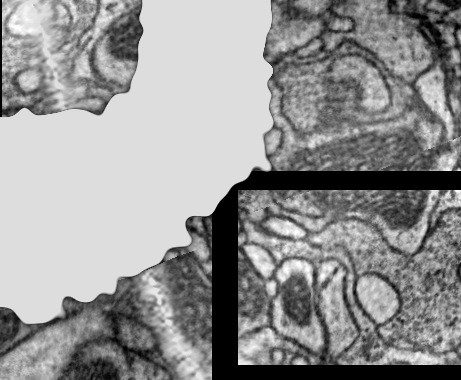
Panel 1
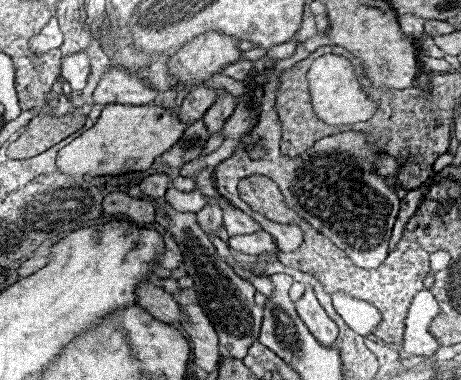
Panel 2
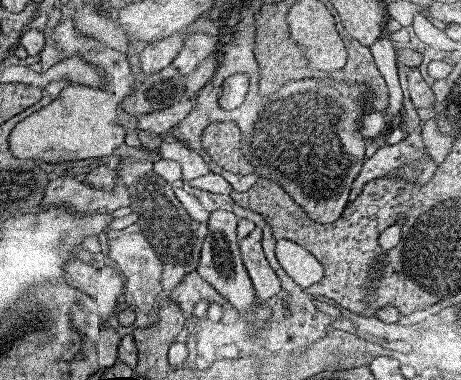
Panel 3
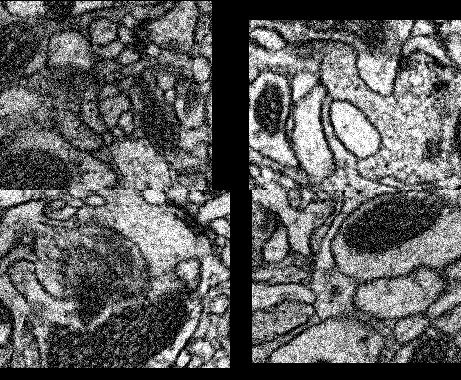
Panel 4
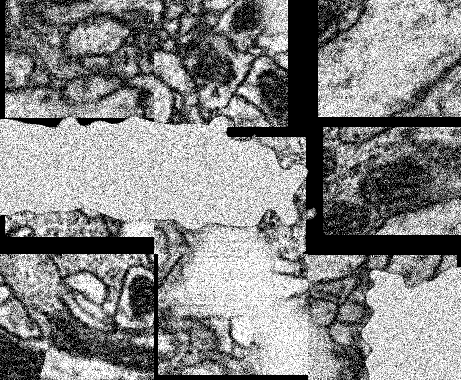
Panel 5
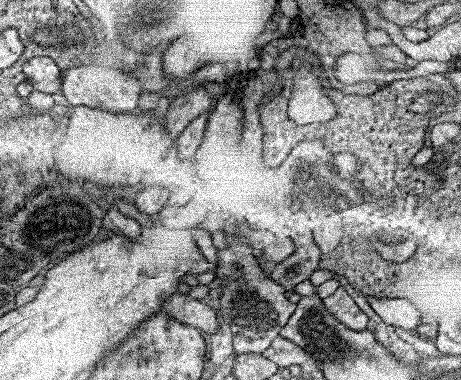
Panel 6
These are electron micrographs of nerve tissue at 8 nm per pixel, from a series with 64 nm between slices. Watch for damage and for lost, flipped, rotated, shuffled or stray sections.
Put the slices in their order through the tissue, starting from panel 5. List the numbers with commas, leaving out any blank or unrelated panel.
5, 6, 2, 3, 1, 4

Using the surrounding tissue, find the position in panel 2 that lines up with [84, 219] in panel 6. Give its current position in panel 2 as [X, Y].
[88, 198]

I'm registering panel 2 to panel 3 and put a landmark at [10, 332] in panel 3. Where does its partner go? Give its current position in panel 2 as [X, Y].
[67, 351]

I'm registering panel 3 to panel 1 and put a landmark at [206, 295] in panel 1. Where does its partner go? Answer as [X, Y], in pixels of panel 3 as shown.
[172, 212]

